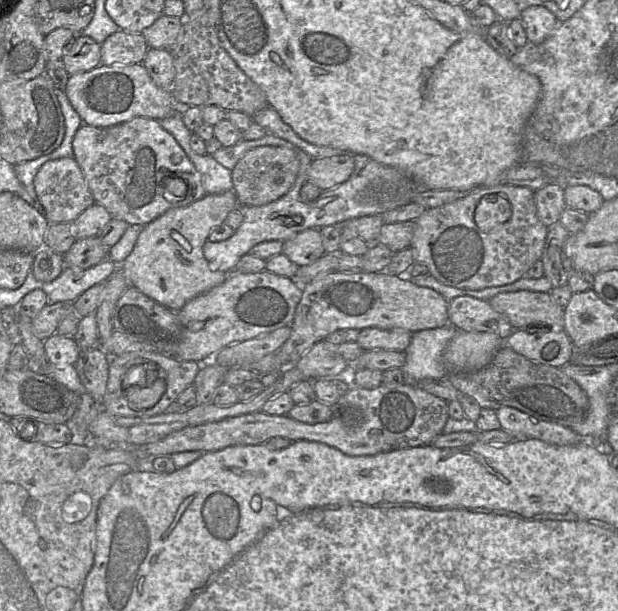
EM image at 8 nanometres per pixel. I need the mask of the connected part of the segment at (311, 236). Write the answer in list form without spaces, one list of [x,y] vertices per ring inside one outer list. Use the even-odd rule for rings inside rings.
[[[307,229],[283,242],[282,254],[298,267],[312,264],[325,255],[319,229]]]

